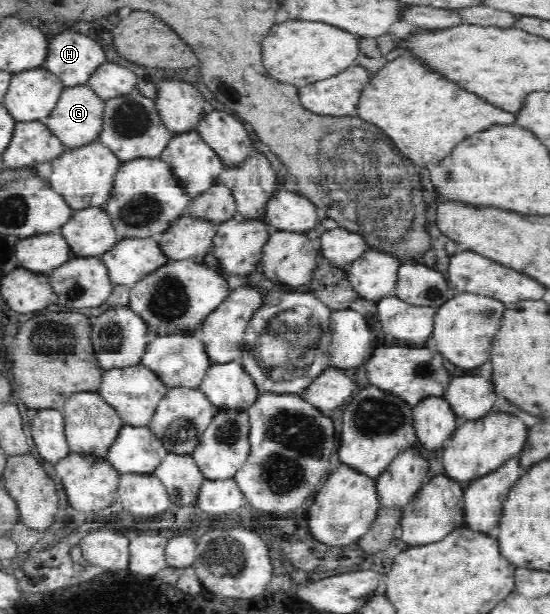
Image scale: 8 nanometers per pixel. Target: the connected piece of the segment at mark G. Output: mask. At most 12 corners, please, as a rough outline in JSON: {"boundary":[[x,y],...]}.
{"boundary":[[64,86],[43,121],[67,148],[97,139],[104,99]]}

